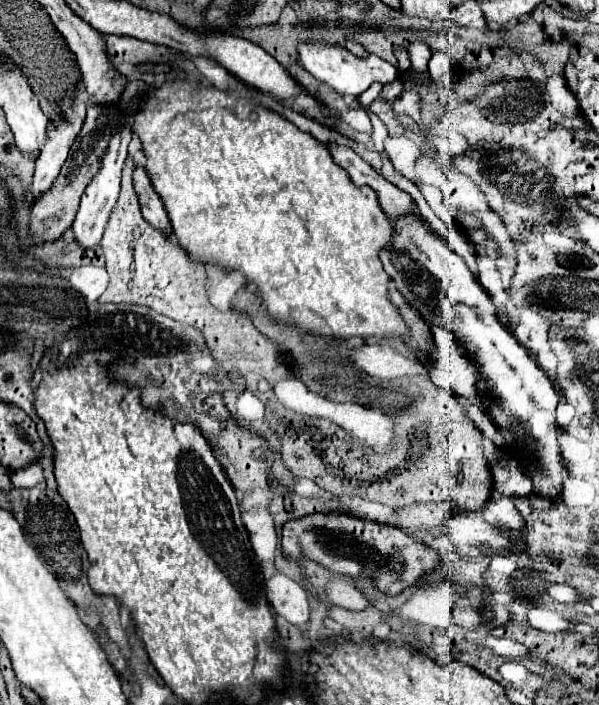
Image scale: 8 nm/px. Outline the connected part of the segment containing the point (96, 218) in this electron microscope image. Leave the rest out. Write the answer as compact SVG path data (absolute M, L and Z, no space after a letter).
M116 134L112 140L110 140L110 146L104 154L104 160L102 160L102 166L98 170L98 174L94 176L94 180L88 184L86 192L82 194L82 202L80 202L80 210L72 222L72 234L74 234L74 240L82 246L82 248L96 248L102 240L102 234L104 234L104 228L108 224L108 218L110 218L110 212L112 208L116 206L118 202L118 196L120 196L120 172L122 172L122 166L124 166L124 160L126 160L126 154L128 154L128 142L130 142L130 134Z

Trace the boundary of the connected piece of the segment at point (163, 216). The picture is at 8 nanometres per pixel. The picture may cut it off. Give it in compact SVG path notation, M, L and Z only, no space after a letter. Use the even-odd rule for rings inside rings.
M136 166L136 170L134 170L134 190L138 192L144 220L150 222L150 226L154 226L156 230L160 230L162 234L170 236L172 228L170 228L168 212L164 208L162 198L154 190L154 186L150 182L150 176L146 174L146 170L142 166Z

